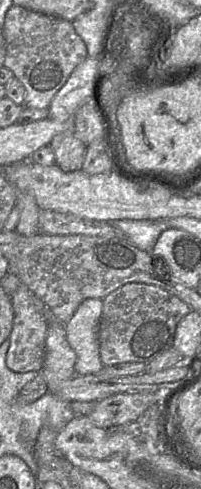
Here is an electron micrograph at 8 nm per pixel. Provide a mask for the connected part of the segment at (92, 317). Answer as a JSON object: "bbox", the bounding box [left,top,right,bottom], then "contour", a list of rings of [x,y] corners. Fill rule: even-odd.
{"bbox":[65,299,103,375],"contour":[[[87,299],[80,304],[73,317],[65,324],[67,341],[76,354],[75,374],[77,375],[97,374],[103,368],[98,344],[102,310],[102,299]]]}

